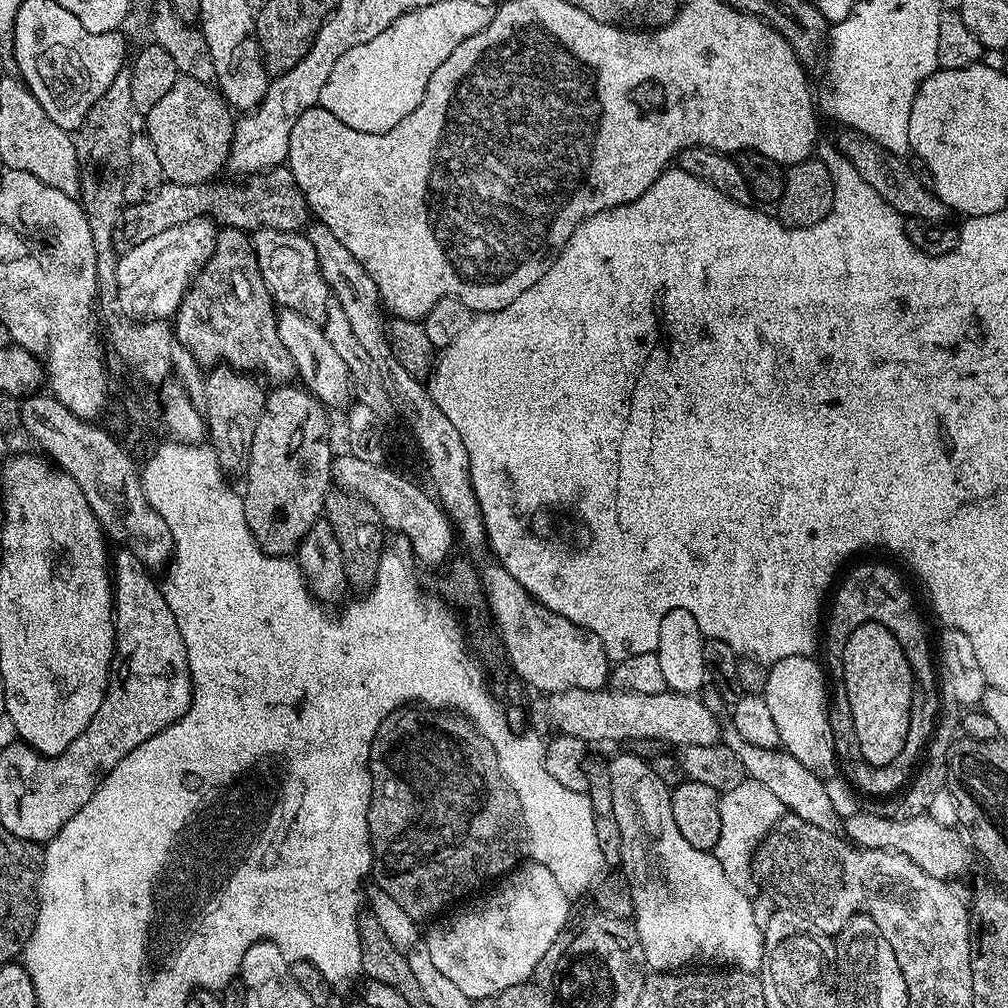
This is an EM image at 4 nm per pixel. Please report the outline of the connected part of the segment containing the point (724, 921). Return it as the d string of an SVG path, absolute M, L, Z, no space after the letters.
M624 750L621 751L621 756L614 757L612 761L609 759L606 767L610 774L610 790L614 793L614 818L618 818L618 834L622 834L622 854L618 868L622 873L624 884L627 885L628 893L633 898L634 923L638 938L642 942L645 965L653 973L675 972L687 969L689 966L727 966L729 969L741 972L759 973L762 966L764 933L761 921L756 921L756 912L752 909L751 902L744 897L745 889L726 875L715 854L698 850L694 846L690 846L690 842L686 842L686 838L682 838L682 830L678 830L678 822L674 822L672 793L660 781L658 774L654 774L651 763L647 759Z

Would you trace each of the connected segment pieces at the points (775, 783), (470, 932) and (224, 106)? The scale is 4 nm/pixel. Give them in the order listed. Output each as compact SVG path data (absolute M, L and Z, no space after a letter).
M751 744L748 748L734 748L732 752L740 758L745 775L762 783L791 814L802 818L810 826L836 830L841 827L842 818L834 810L834 802L828 793L828 785L821 777L813 774L802 762L783 749L762 749Z
M539 859L530 860L507 873L495 885L497 888L489 896L484 896L473 904L465 903L460 906L465 908L457 907L452 910L457 912L449 911L440 918L445 920L437 919L435 921L437 924L426 932L426 943L434 966L438 966L438 971L446 974L446 978L450 978L450 982L454 982L454 986L458 986L458 990L462 990L462 994L466 994L474 1002L487 996L496 996L510 986L531 981L532 971L539 964L545 963L546 950L550 950L550 946L554 946L563 937L560 935L568 924L568 907L570 907L568 896L562 894L554 874L546 870L543 862Z
M187 78L176 79L174 86L170 86L168 93L158 101L158 106L147 112L146 120L146 134L150 142L154 142L154 151L158 154L158 162L162 162L165 181L173 184L206 184L215 181L220 170L222 172L225 169L228 152L232 148L234 112L228 101L213 85Z

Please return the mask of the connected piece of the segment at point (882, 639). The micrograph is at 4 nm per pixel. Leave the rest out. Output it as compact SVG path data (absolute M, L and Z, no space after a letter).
M868 625L850 634L844 647L844 692L848 695L848 712L852 715L852 732L854 743L860 748L860 758L875 767L886 766L894 762L894 758L902 750L906 742L906 734L910 730L910 710L912 709L912 686L908 676L910 662L902 650L902 646L885 628Z

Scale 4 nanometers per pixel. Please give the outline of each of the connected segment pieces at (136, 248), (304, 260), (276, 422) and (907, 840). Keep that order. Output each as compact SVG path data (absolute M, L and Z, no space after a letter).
M211 219L191 220L182 226L170 226L146 242L129 247L129 252L119 257L120 296L127 304L126 310L135 321L168 320L175 317L184 295L192 286L196 273L204 267L216 248L218 228Z
M257 228L251 233L252 249L258 262L258 270L266 282L269 294L281 309L289 308L306 318L320 322L328 314L330 293L318 270L318 258L307 235L286 230Z
M289 382L273 387L265 395L262 418L258 418L254 426L254 442L250 446L248 470L243 477L245 480L242 495L248 532L254 534L261 550L273 558L291 557L295 553L296 547L306 536L306 530L310 530L310 526L321 519L324 499L332 484L334 451L332 452L332 444L328 441L329 409L325 408L313 392L303 386L295 388L294 385L295 383Z
M857 810L843 821L842 832L857 848L890 850L898 854L906 854L906 858L922 866L926 874L945 882L951 881L953 879L951 876L960 876L967 870L970 848L965 837L956 828L942 826L927 814L904 816L899 819L895 820L892 816L879 816L876 812Z

